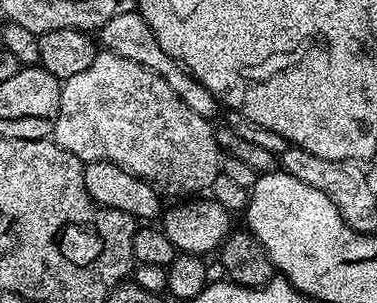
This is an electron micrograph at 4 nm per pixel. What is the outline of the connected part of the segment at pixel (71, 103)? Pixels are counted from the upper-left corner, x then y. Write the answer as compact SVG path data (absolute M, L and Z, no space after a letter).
M101 50L86 70L63 80L54 142L86 165L113 163L145 179L161 192L177 191L180 197L207 192L222 174L222 152L216 143L213 124L188 108L186 101L182 101L162 77L113 51Z

